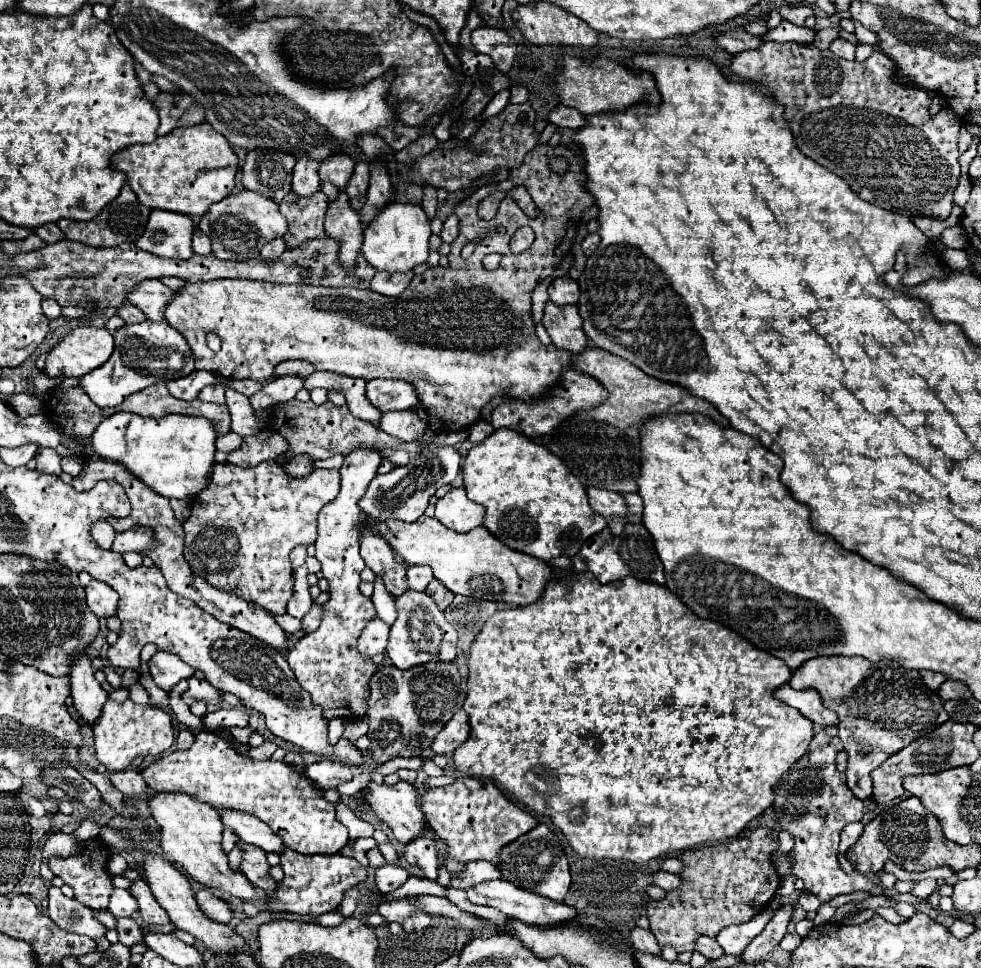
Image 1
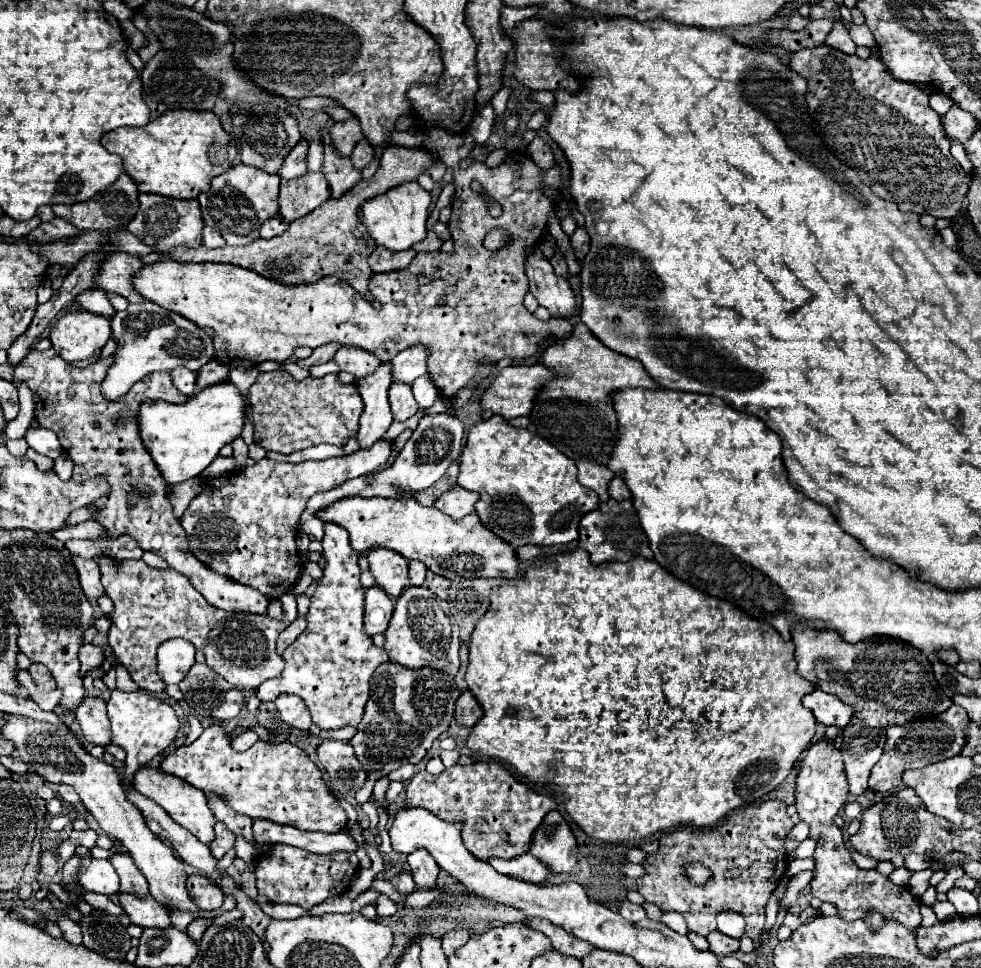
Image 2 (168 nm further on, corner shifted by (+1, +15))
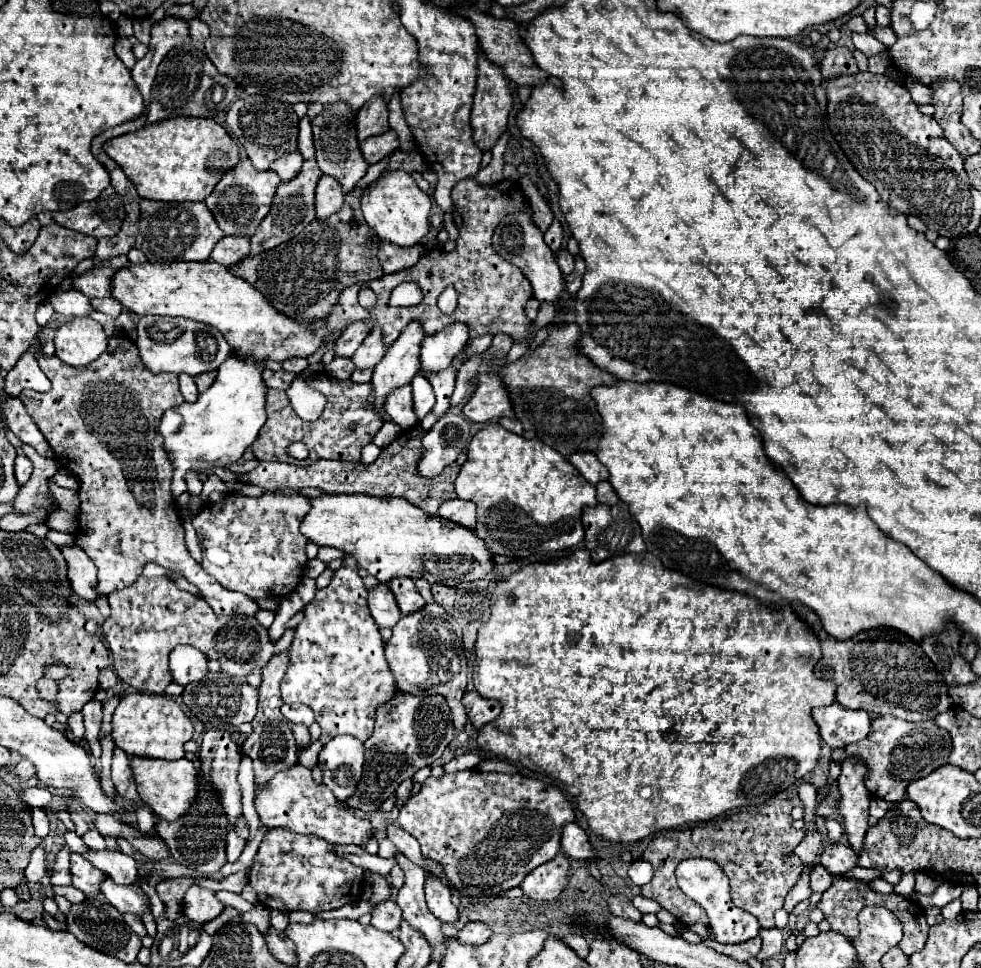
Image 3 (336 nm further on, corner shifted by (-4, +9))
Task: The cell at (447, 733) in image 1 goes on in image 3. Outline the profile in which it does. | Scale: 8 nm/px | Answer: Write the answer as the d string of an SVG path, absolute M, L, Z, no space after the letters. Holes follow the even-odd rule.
M476 690L474 692L466 692L464 698L462 698L462 702L466 706L466 714L468 714L470 722L478 730L484 728L488 722L492 722L492 720L496 720L500 716L498 702L488 702Z

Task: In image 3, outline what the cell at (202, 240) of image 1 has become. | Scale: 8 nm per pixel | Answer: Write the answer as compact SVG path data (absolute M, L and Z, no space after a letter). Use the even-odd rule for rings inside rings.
M224 236L212 250L210 260L222 266L230 266L230 262L240 262L250 252L248 238L238 236Z

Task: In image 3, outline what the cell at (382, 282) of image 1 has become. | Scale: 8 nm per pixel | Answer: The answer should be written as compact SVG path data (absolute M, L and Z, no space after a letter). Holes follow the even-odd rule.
M382 242L378 260L382 264L384 274L392 274L398 270L412 268L420 260L422 252L424 252L424 246L420 246L420 244L412 246L412 248L402 248L402 246L394 246L390 242Z

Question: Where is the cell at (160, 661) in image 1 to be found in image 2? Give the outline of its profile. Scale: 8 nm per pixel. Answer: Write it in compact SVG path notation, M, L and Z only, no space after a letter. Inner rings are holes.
M171 638L157 650L159 674L165 684L179 684L195 664L195 648L187 640Z

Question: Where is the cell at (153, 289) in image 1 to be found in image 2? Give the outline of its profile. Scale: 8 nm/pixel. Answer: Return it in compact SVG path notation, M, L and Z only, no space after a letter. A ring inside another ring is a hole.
M115 252L105 266L99 270L97 274L97 286L101 290L107 292L115 292L123 298L127 298L131 304L141 304L145 302L143 296L139 296L133 288L131 288L131 278L133 274L141 268L143 264L139 262L139 258L129 256L127 252Z

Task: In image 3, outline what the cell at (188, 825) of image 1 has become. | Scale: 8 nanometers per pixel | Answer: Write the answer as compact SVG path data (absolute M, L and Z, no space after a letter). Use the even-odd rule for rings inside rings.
M132 758L132 770L140 798L148 802L158 818L174 822L188 814L194 800L198 800L198 768L188 758L180 758L176 762L150 762L148 758Z

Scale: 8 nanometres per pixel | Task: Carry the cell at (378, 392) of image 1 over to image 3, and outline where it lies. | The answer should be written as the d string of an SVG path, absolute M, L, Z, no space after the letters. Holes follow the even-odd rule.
M452 322L450 326L446 326L446 330L426 336L422 342L422 352L420 352L422 370L424 372L446 370L452 358L464 348L466 340L468 340L466 326L462 326L460 322Z

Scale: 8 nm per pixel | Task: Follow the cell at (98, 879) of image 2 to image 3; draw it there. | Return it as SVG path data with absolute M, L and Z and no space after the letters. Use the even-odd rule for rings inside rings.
M70 854L70 872L72 872L72 884L82 890L84 894L100 894L100 884L108 878L102 870L98 870L92 862L88 862L80 854Z

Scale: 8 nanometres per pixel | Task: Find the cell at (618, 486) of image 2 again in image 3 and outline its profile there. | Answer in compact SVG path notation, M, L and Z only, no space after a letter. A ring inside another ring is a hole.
M610 482L598 484L596 490L598 490L598 502L600 502L600 504L616 504L616 502L620 500L618 494L614 492L614 488L612 488Z

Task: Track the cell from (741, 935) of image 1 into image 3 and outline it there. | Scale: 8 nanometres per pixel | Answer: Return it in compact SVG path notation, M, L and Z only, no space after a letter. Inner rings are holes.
M688 858L682 864L678 864L676 878L678 878L678 886L682 888L682 892L706 910L706 914L710 918L710 926L712 926L718 942L740 944L740 942L746 942L746 940L752 940L758 936L758 930L760 930L758 920L752 914L748 914L732 904L730 892L728 892L728 877L716 862L706 860L706 858Z

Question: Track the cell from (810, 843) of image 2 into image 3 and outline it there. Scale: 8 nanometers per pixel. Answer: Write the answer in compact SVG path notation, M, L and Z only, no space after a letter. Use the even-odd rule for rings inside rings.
M832 818L826 820L826 830L828 830L828 840L830 840L830 842L840 842L840 840L844 838L844 828L842 828L842 824L836 822L836 820L832 820Z

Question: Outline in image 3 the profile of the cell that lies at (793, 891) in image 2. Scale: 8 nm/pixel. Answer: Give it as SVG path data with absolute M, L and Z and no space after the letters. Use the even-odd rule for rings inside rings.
M816 864L812 868L812 872L810 872L810 888L812 888L812 892L824 892L830 886L830 878L832 878L832 874L826 872L824 866Z

